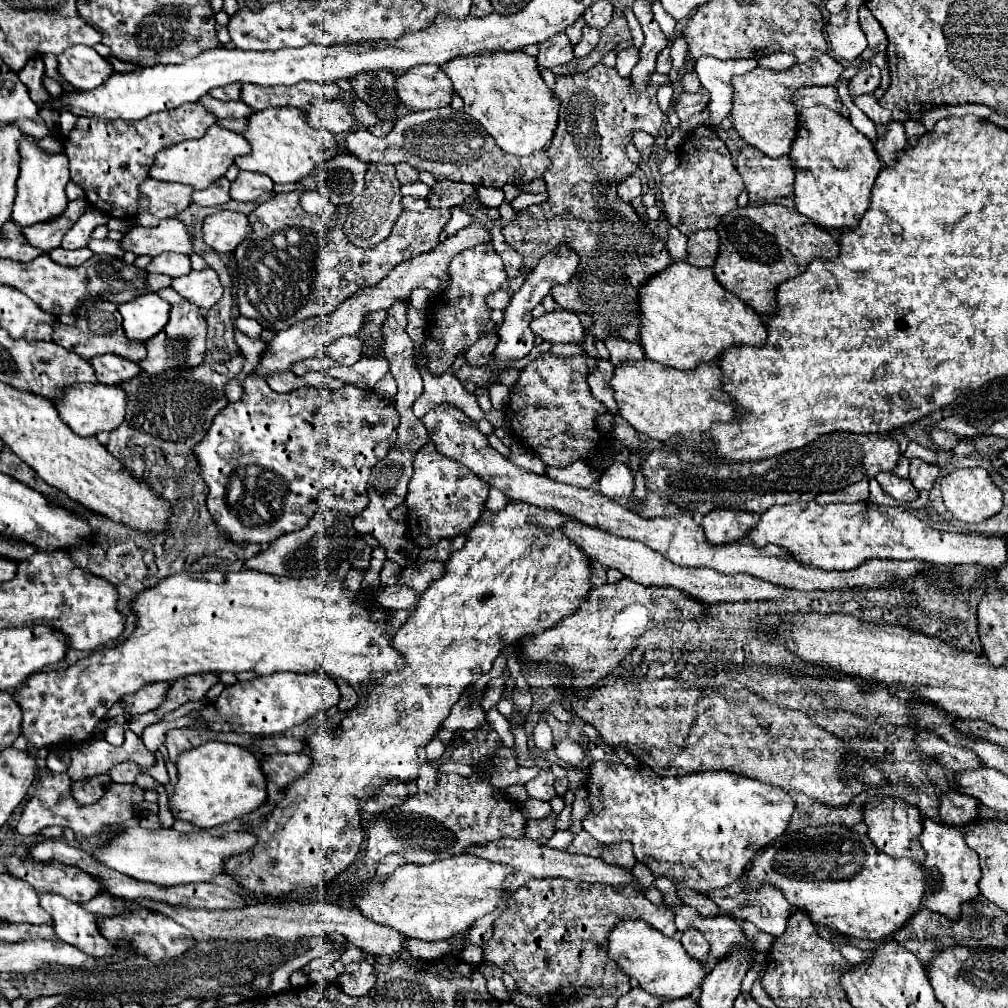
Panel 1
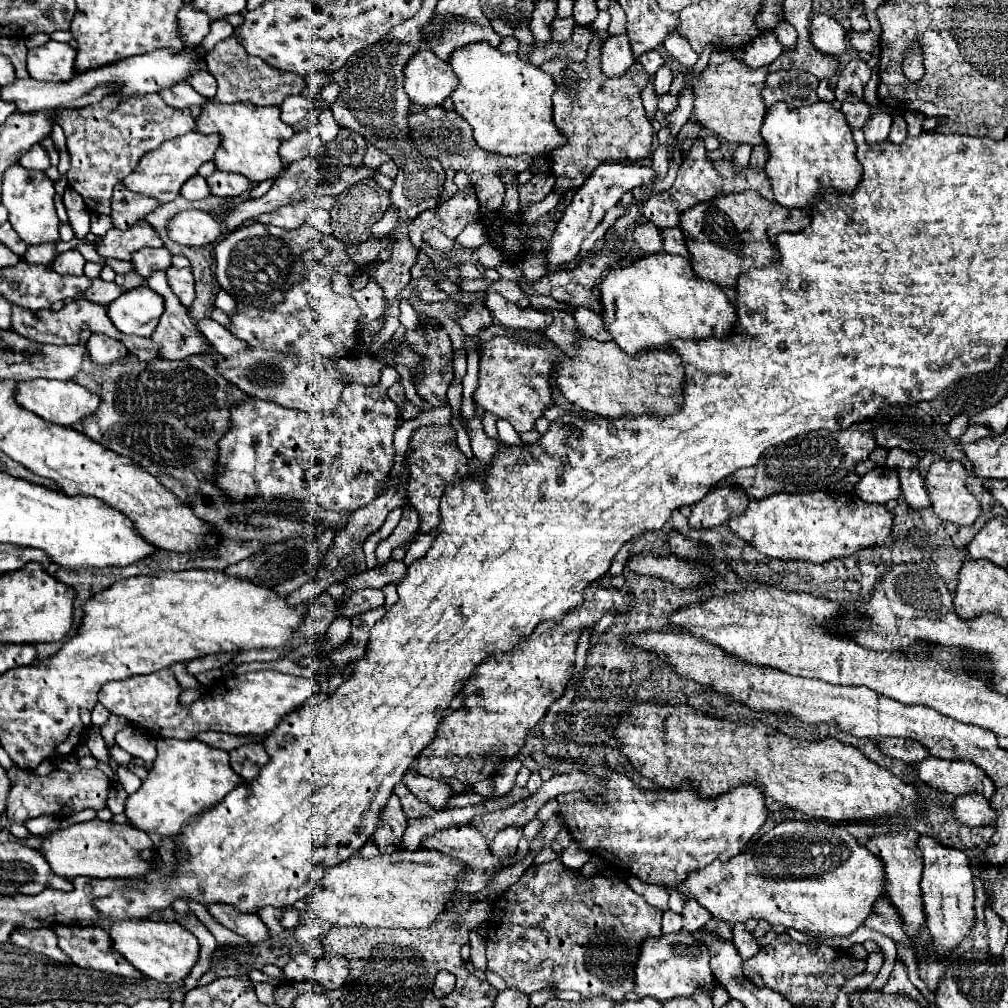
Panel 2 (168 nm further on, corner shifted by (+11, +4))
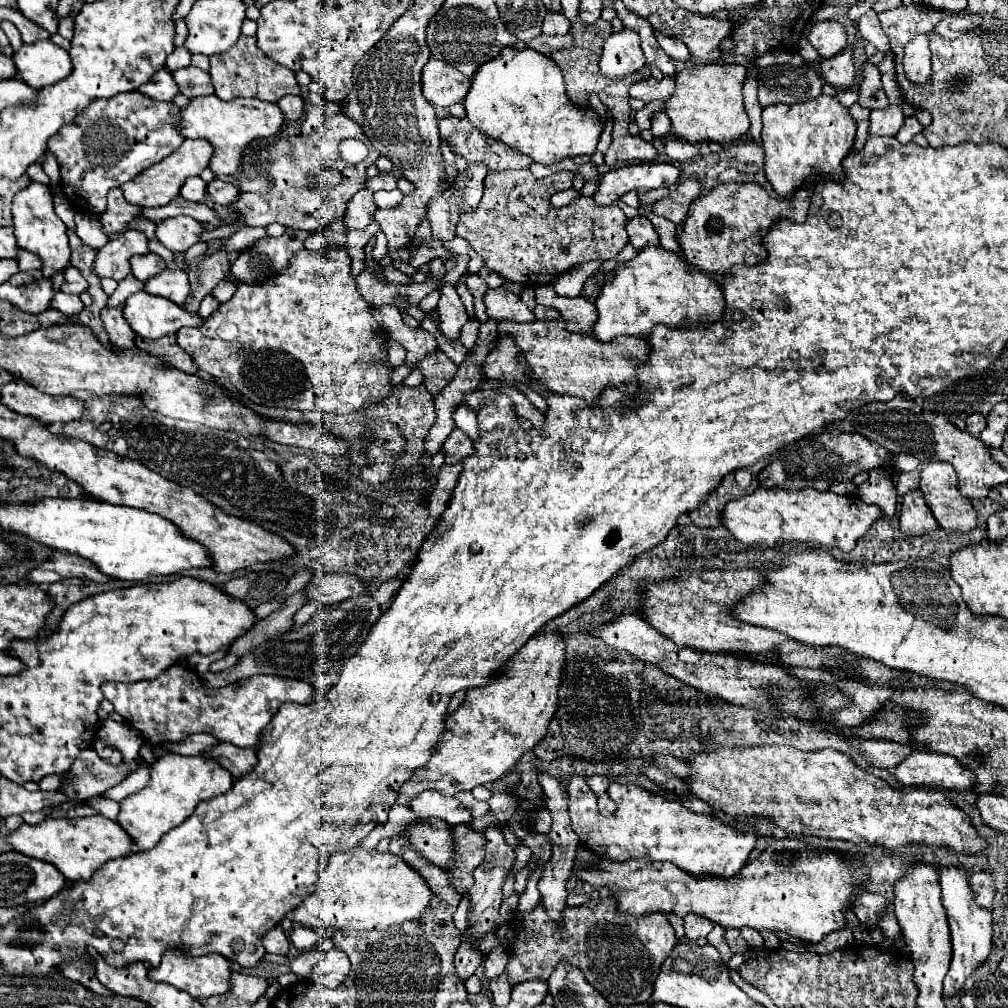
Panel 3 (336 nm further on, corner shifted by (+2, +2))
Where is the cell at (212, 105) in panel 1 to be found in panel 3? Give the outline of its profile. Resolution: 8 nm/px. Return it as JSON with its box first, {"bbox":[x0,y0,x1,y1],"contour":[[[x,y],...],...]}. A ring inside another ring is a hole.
{"bbox":[140,70,180,102],"contour":[[[166,70],[158,72],[158,78],[154,78],[154,82],[150,82],[150,86],[142,86],[140,92],[150,96],[150,98],[164,100],[164,102],[172,102],[174,96],[180,94],[174,76],[170,72],[166,72]]]}

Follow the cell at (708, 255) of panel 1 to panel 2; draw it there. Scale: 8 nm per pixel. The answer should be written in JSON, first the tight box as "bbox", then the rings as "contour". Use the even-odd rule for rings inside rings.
{"bbox":[661,228,689,258],"contour":[[[665,228],[665,230],[661,230],[661,238],[663,238],[665,252],[689,258],[689,252],[687,252],[685,240],[683,240],[683,232],[679,228]]]}

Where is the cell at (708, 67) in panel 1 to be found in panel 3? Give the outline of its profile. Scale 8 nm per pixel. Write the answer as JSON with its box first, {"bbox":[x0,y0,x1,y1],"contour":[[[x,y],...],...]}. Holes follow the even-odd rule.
{"bbox":[656,32,690,62],"contour":[[[656,32],[656,38],[658,38],[662,50],[664,50],[670,58],[680,60],[680,62],[686,62],[686,60],[690,58],[690,50],[684,46],[682,40],[670,38],[670,36],[662,36],[662,34],[658,34],[658,32]]]}

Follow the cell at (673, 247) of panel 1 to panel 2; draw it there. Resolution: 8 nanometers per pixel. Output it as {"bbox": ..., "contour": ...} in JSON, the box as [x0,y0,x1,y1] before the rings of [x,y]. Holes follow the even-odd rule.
{"bbox":[633,224,663,254],"contour":[[[639,224],[635,230],[633,230],[633,238],[639,246],[641,252],[645,254],[651,254],[651,252],[661,252],[663,250],[663,240],[661,240],[661,230],[655,226],[655,224]]]}

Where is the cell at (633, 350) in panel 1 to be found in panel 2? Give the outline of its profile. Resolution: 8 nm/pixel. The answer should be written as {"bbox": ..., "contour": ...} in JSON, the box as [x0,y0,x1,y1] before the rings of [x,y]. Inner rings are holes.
{"bbox":[571,306,611,342],"contour":[[[577,306],[577,308],[573,308],[571,316],[575,318],[579,330],[585,332],[587,336],[591,336],[593,340],[597,340],[597,342],[611,340],[611,334],[603,328],[603,320],[601,320],[601,314],[599,312],[593,312],[591,308]]]}

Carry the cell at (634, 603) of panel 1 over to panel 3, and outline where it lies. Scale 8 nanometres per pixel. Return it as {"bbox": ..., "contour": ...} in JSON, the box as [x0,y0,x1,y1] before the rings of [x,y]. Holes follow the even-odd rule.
{"bbox":[402,630,566,800],"contour":[[[560,630],[552,632],[538,632],[530,638],[510,664],[498,678],[498,682],[486,688],[470,688],[466,694],[464,704],[456,710],[456,714],[448,714],[446,720],[446,736],[442,738],[442,746],[438,746],[438,754],[430,758],[430,762],[418,768],[412,778],[402,786],[402,800],[412,800],[424,790],[438,790],[444,796],[454,796],[462,790],[472,790],[478,784],[492,784],[502,774],[512,770],[520,758],[532,750],[546,734],[550,720],[558,710],[558,688],[562,686],[562,674],[566,666],[566,652],[564,652],[564,638]]]}

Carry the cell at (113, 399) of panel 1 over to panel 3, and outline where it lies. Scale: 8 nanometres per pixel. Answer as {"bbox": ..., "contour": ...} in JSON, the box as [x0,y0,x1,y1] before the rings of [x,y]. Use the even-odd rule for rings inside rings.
{"bbox":[2,380,84,424],"contour":[[[14,380],[8,386],[2,388],[2,402],[20,414],[40,418],[46,424],[54,422],[72,422],[82,418],[84,414],[84,402],[72,396],[50,396],[46,392],[40,392],[36,386],[30,386],[28,382]]]}

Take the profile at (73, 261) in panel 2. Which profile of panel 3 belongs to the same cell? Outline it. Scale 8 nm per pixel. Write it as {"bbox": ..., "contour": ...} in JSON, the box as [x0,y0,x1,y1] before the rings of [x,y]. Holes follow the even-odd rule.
{"bbox":[60,266,88,294],"contour":[[[68,266],[64,270],[64,284],[60,288],[62,292],[68,292],[68,294],[80,294],[84,290],[88,290],[88,282],[86,278],[82,276],[82,272],[74,266]]]}

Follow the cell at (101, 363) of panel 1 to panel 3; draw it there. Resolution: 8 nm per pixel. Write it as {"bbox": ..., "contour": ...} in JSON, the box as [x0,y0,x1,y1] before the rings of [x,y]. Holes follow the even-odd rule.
{"bbox":[100,306,134,350],"contour":[[[122,306],[120,308],[104,308],[100,314],[104,328],[108,332],[108,340],[118,350],[132,350],[134,348],[134,332],[122,318]]]}

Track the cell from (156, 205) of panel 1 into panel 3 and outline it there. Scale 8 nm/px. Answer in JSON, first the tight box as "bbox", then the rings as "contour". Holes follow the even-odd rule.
{"bbox":[100,188,142,236],"contour":[[[114,188],[108,194],[108,210],[106,210],[106,214],[100,216],[100,222],[104,224],[104,232],[108,236],[110,234],[120,234],[120,232],[124,232],[128,228],[128,224],[136,216],[140,216],[140,212],[142,212],[140,206],[126,202],[122,190]]]}

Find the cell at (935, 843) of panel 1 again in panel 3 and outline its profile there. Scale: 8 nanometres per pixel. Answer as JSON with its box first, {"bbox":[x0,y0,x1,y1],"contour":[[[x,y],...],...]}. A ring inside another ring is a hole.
{"bbox":[938,866,992,996],"contour":[[[940,866],[938,868],[942,886],[942,904],[948,914],[950,936],[952,936],[952,962],[944,978],[944,996],[954,996],[964,980],[988,958],[992,950],[992,914],[990,910],[976,904],[976,894],[968,880],[968,870],[962,866]]]}

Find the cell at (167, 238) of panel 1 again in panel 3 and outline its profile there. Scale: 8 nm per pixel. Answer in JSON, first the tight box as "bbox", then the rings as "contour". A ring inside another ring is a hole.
{"bbox":[94,230,150,282],"contour":[[[126,230],[124,234],[112,236],[112,240],[98,250],[94,272],[100,278],[108,276],[120,282],[122,278],[128,276],[130,258],[134,254],[146,254],[146,252],[150,252],[146,234],[140,230]]]}

